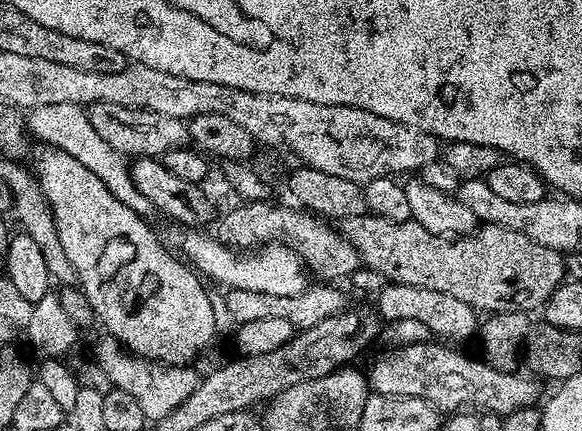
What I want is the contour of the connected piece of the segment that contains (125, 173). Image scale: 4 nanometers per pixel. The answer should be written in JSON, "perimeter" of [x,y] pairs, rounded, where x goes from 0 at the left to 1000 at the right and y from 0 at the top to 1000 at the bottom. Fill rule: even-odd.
{"perimeter":[[[89,239],[84,246],[62,248],[50,255],[45,290],[50,306],[65,318],[69,329],[88,343],[103,346],[108,355],[124,360],[141,378],[158,404],[168,406],[191,450],[234,497],[253,501],[263,492],[261,473],[227,420],[222,367],[189,341],[187,332],[170,318],[168,304],[156,292],[149,255],[134,241]]]}

